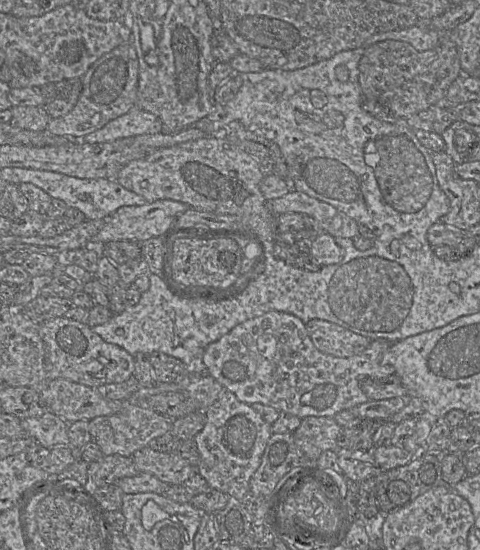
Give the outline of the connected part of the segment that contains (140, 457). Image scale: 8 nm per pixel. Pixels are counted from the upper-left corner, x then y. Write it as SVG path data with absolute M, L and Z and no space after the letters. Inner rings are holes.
M149 446L136 451L132 459L139 473L149 473L169 485L183 484L197 469L180 453L163 453Z

